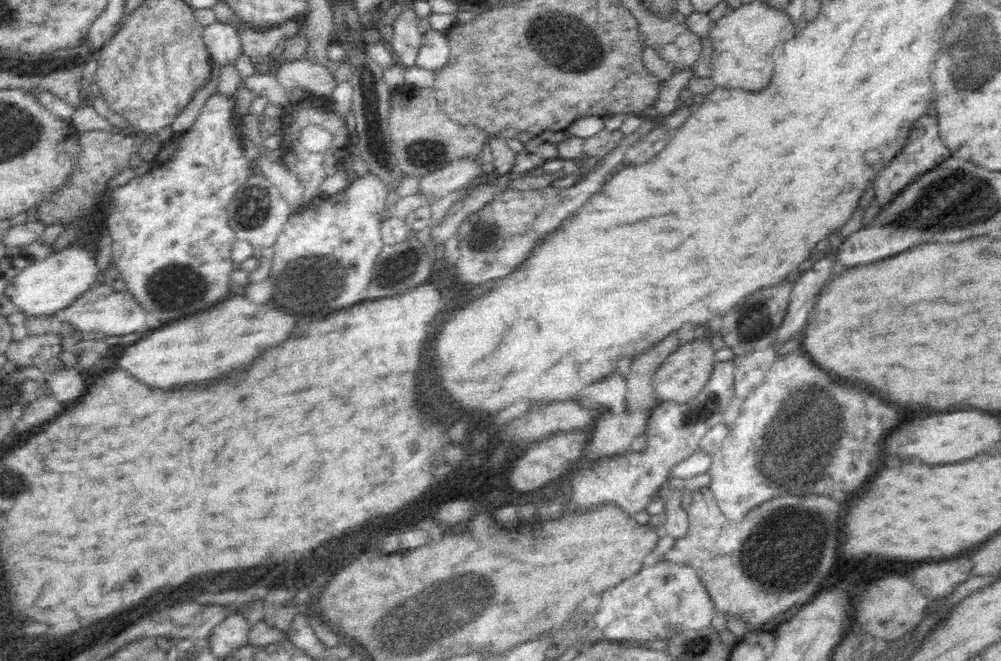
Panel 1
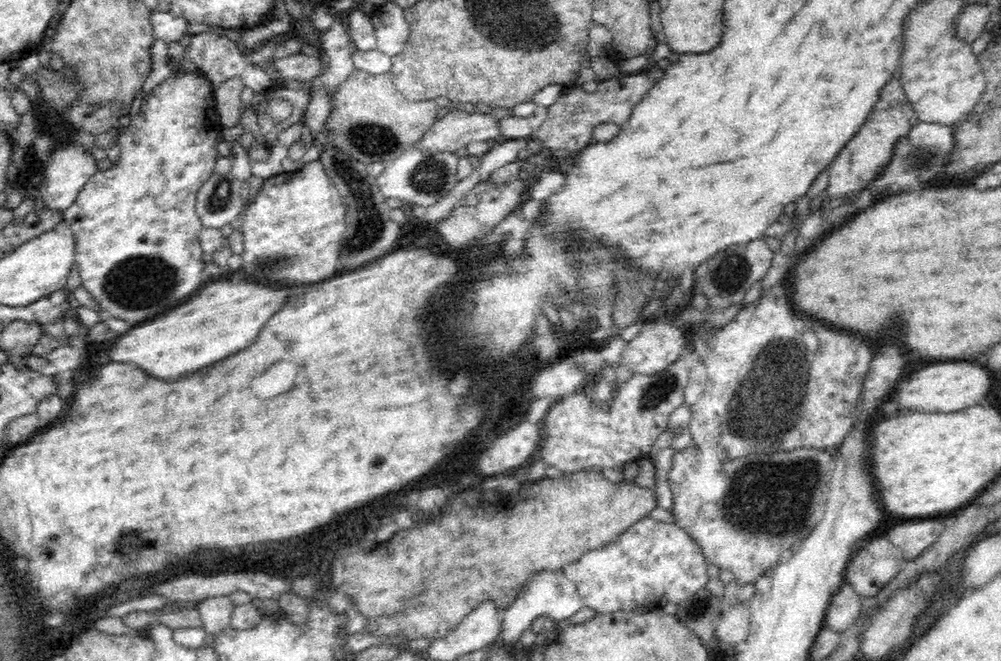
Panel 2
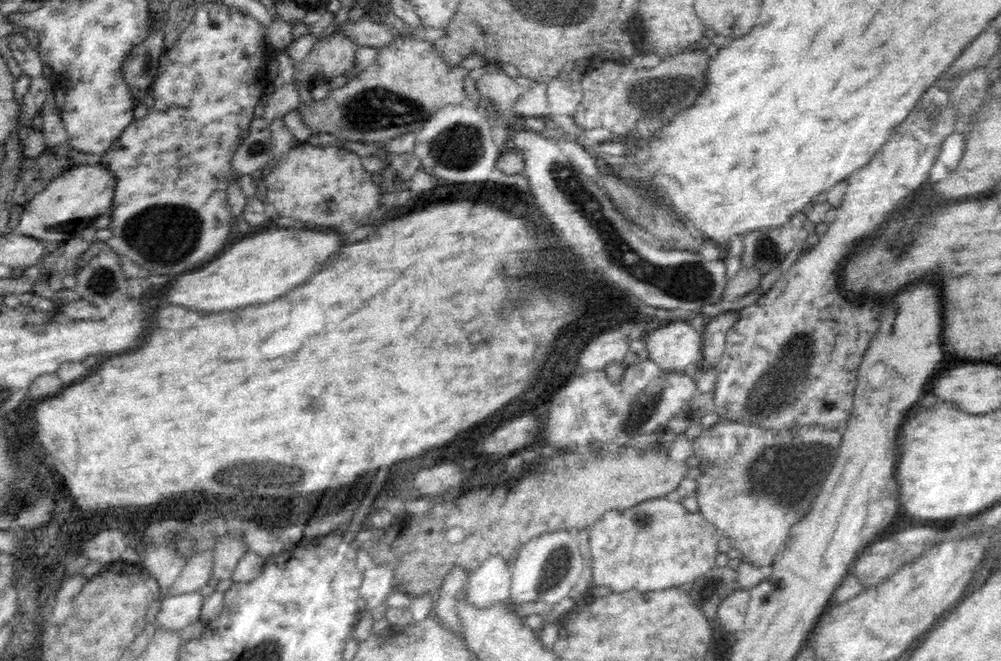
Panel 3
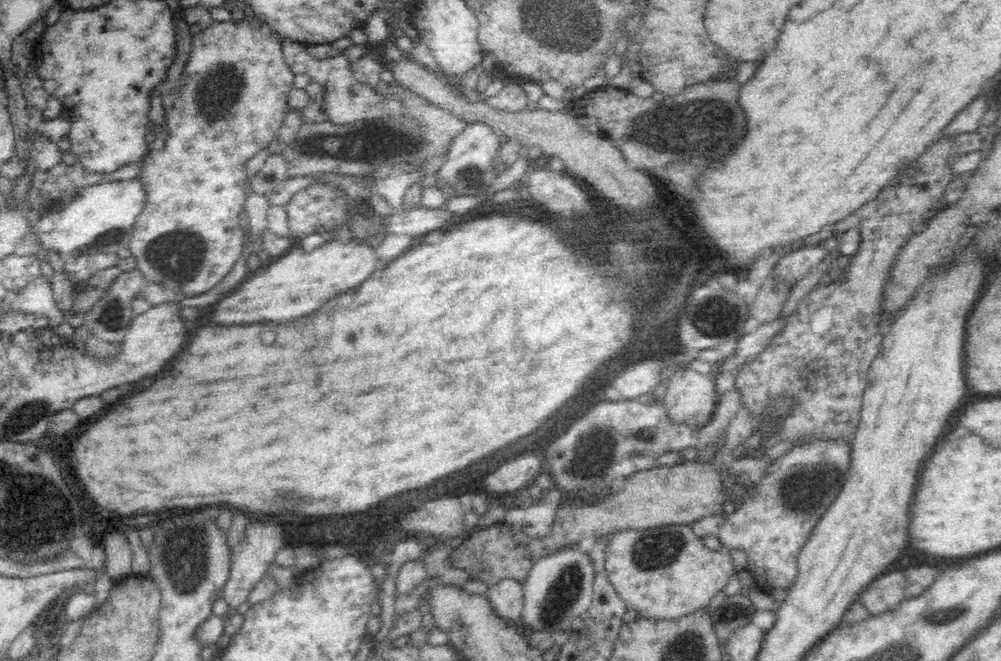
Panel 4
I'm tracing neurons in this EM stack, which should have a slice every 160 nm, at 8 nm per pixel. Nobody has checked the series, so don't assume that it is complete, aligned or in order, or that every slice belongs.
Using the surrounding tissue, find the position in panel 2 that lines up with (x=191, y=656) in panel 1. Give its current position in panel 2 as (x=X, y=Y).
(x=173, y=652)

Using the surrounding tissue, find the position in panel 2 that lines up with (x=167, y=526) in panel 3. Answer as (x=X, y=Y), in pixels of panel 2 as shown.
(x=166, y=572)

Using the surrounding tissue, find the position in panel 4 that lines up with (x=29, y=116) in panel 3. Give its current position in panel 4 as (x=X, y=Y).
(x=39, y=143)

